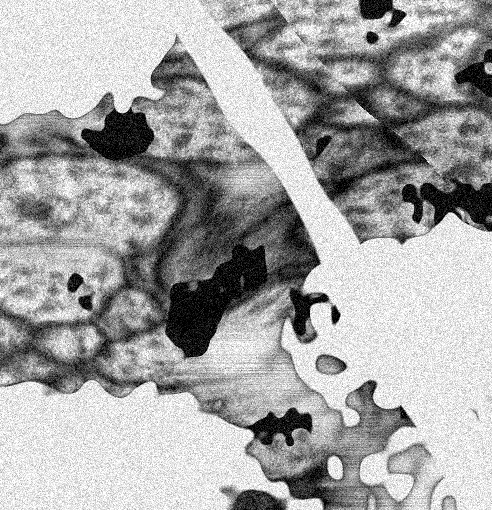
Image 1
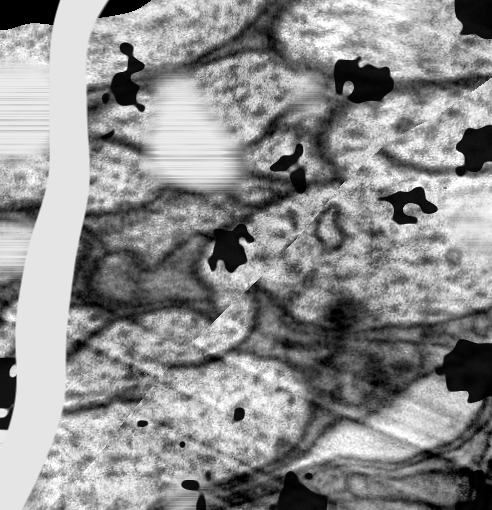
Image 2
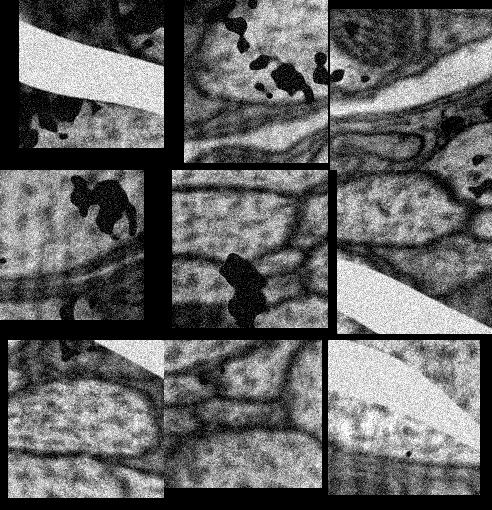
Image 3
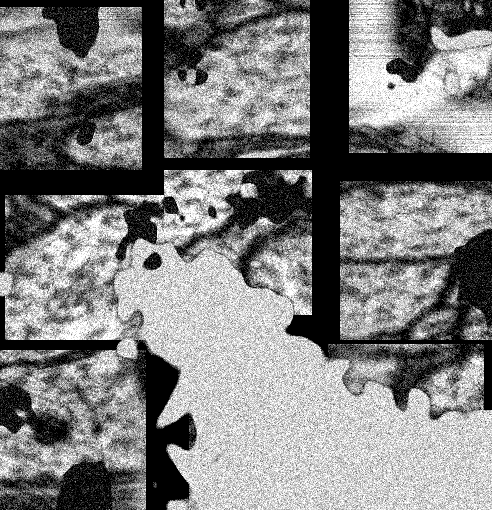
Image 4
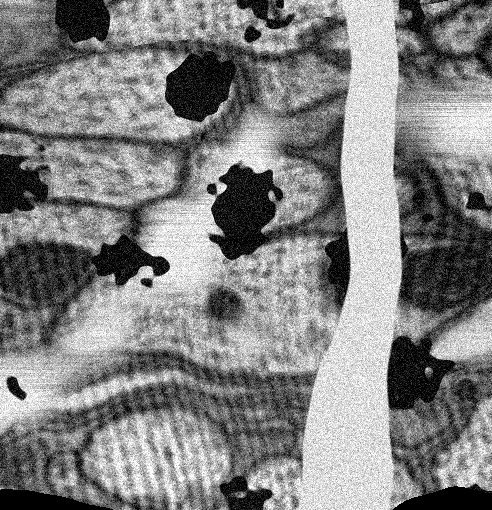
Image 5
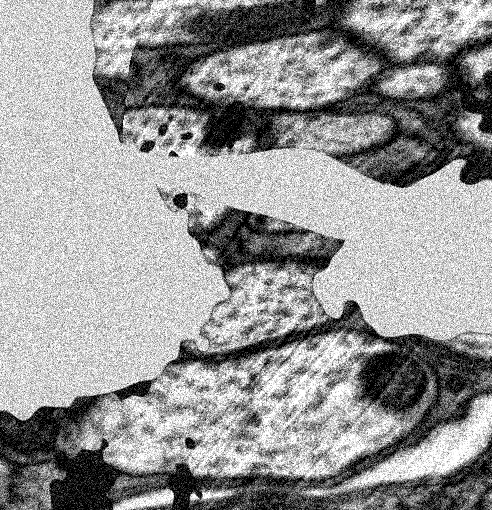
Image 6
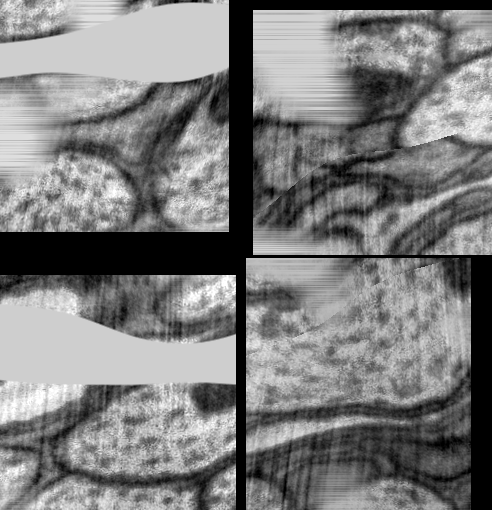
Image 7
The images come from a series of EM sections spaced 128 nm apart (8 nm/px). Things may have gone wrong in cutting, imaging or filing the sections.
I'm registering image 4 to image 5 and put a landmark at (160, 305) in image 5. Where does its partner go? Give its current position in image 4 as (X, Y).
(305, 90)

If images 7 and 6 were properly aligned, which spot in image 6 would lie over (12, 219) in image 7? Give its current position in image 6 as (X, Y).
(244, 313)

